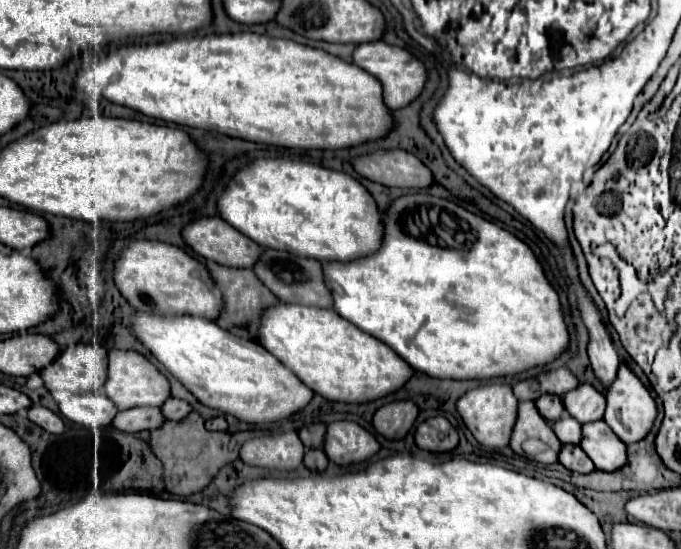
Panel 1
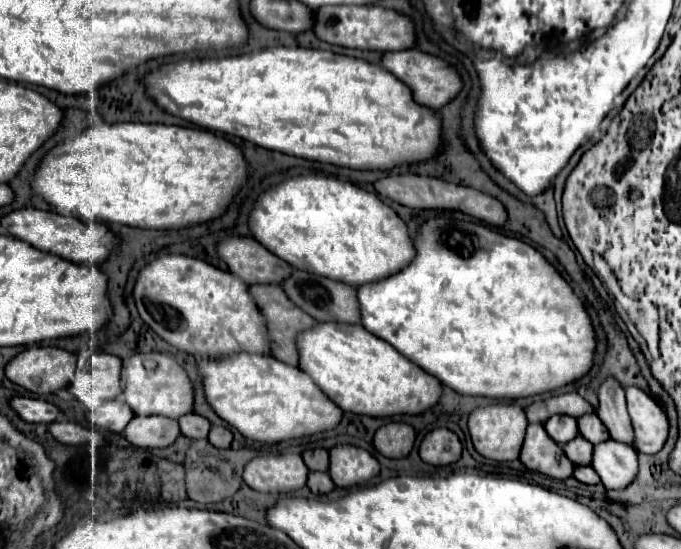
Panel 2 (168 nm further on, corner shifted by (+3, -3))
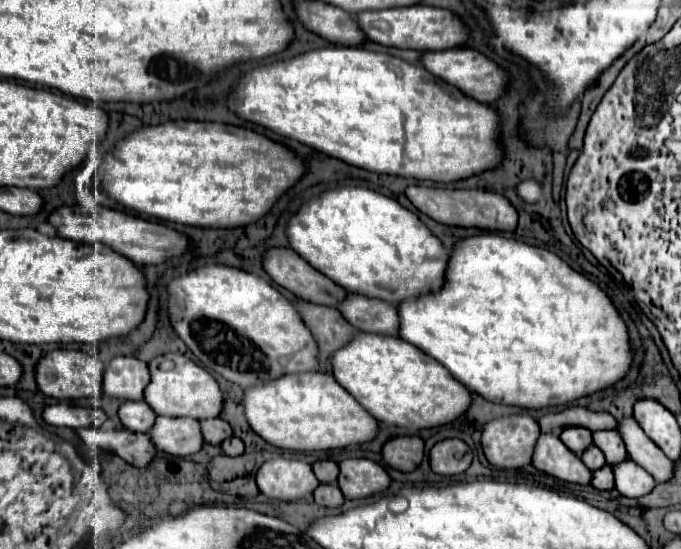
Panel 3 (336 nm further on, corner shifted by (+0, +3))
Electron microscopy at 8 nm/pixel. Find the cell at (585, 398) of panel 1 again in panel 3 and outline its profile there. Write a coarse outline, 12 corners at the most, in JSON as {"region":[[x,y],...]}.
{"region":[[616,430],[592,432],[594,444],[604,452],[608,464],[628,458]]}

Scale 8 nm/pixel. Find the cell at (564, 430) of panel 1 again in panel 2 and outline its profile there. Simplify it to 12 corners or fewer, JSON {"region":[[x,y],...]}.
{"region":[[577,436],[563,450],[575,466],[593,462],[593,446]]}

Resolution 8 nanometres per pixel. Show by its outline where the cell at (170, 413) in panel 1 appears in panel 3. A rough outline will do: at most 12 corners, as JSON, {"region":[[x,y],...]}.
{"region":[[222,418],[200,422],[204,440],[220,444],[232,434],[230,424]]}

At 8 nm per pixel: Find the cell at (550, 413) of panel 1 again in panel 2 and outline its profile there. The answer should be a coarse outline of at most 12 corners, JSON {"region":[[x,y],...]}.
{"region":[[553,416],[545,430],[559,446],[579,434],[577,420]]}

